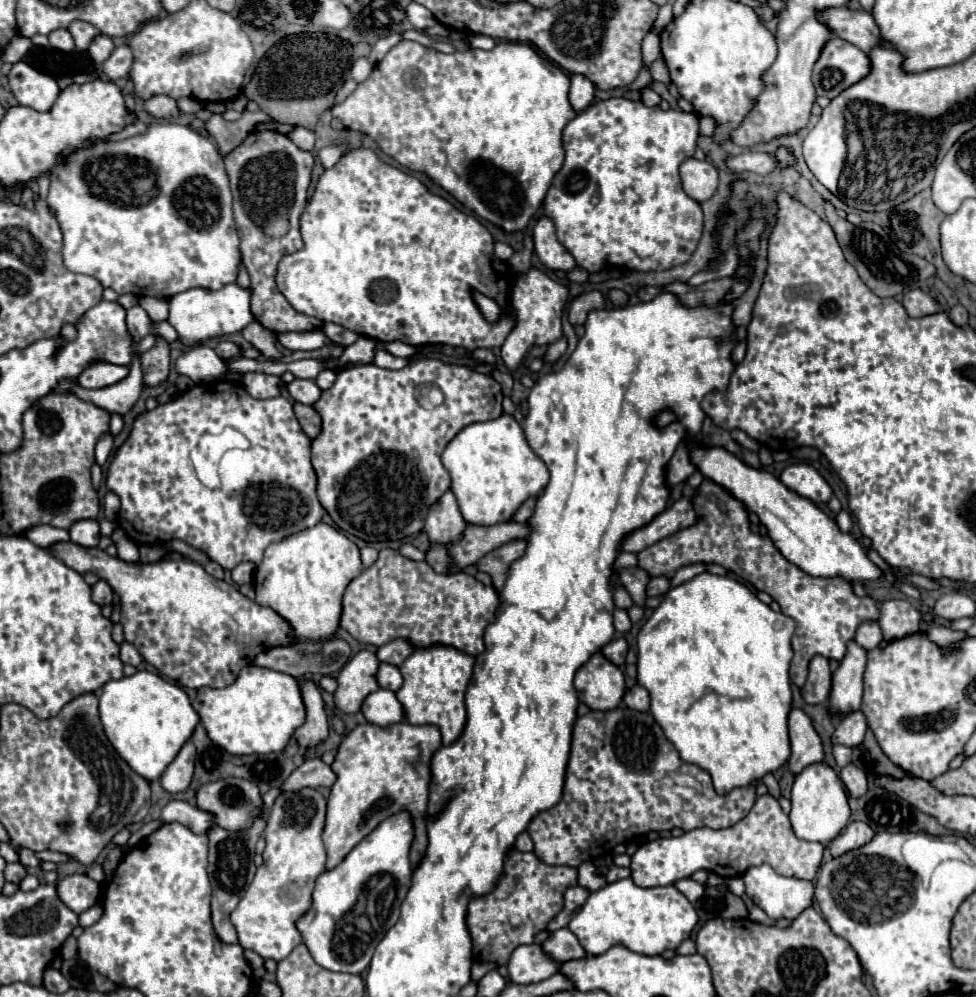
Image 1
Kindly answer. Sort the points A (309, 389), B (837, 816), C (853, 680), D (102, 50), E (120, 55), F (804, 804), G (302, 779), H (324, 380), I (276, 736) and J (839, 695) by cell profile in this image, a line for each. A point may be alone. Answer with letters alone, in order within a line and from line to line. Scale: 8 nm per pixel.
A
B F
C J
D
E
G
H
I

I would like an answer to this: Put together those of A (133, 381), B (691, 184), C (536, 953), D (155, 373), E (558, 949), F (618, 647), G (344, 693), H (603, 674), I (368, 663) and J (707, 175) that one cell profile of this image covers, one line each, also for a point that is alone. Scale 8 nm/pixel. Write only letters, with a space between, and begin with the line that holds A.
A
B J
C
D
E
F
G I
H

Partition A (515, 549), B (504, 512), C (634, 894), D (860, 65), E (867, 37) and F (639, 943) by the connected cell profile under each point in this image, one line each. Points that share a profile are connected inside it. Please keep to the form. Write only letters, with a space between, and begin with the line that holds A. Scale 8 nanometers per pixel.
A
B
C F
D
E

